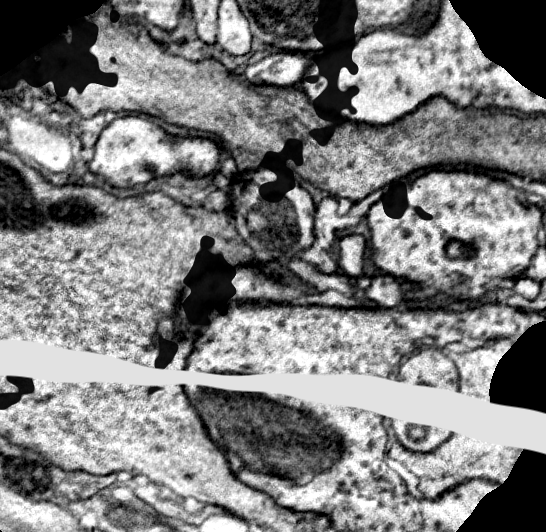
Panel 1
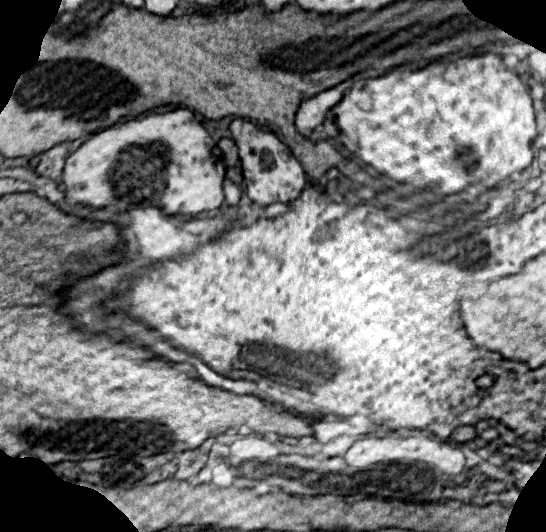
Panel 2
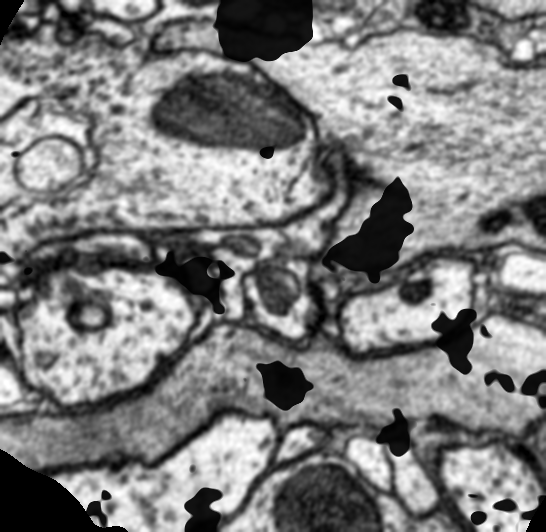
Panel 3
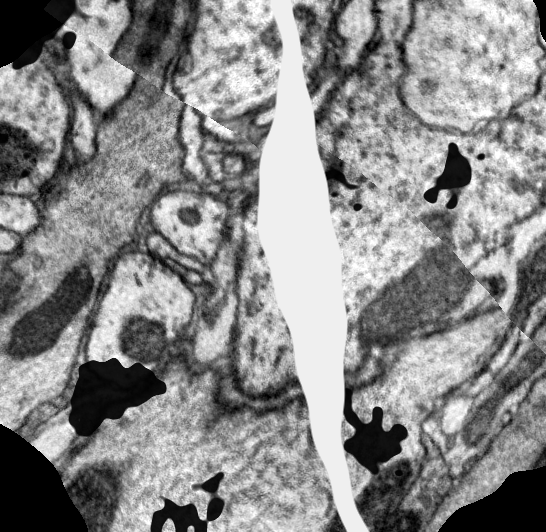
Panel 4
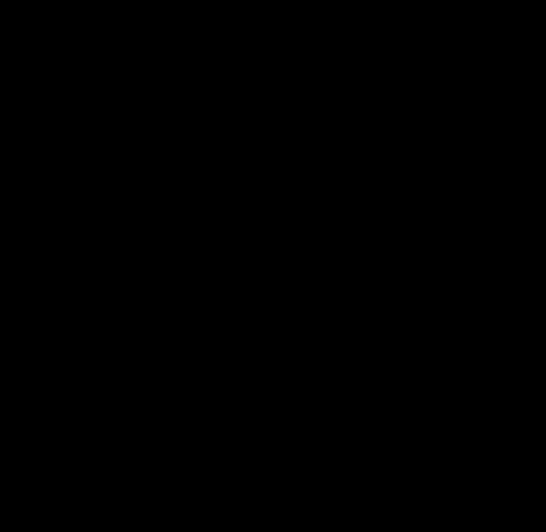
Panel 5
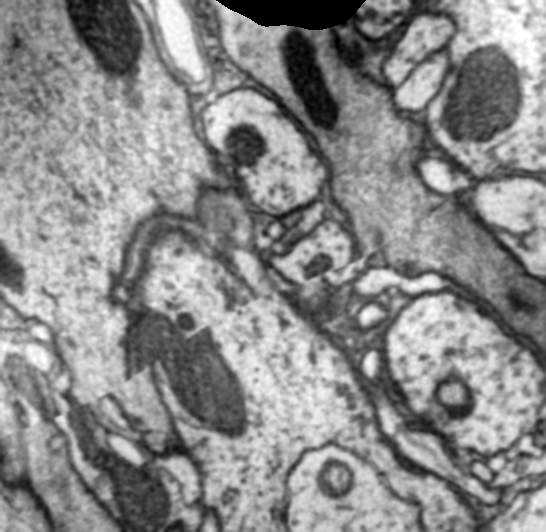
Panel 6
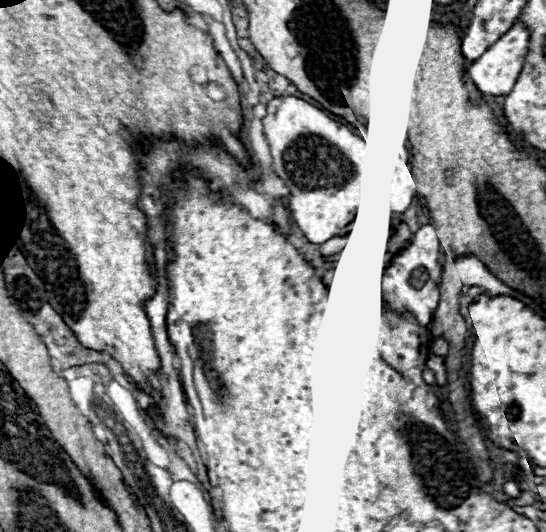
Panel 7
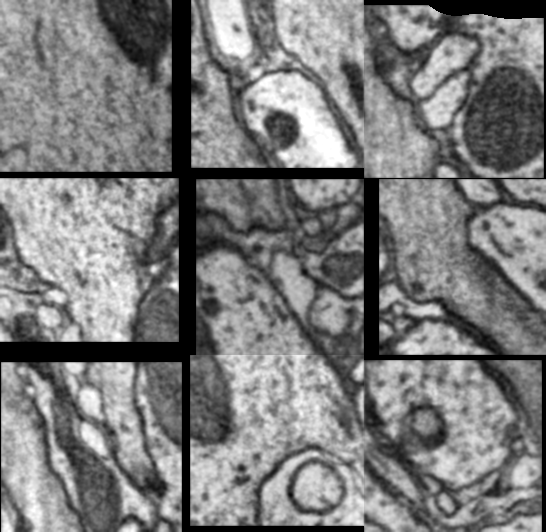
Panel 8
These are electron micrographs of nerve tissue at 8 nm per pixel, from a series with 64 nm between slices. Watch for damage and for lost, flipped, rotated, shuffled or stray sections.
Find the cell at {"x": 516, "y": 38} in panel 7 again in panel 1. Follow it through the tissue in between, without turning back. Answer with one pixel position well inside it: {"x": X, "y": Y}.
{"x": 235, "y": 36}

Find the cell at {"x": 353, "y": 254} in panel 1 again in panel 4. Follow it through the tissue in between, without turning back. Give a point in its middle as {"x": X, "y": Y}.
{"x": 232, "y": 163}

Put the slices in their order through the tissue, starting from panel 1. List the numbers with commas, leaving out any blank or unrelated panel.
1, 3, 8, 6, 4, 2, 7

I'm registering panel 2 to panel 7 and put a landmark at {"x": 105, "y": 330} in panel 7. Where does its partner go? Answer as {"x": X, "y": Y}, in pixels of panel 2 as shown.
{"x": 191, "y": 423}

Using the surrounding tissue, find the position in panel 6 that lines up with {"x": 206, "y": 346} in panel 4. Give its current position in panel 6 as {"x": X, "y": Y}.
{"x": 215, "y": 200}

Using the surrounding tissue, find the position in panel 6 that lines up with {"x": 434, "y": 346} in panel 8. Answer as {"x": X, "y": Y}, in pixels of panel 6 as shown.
{"x": 433, "y": 322}

